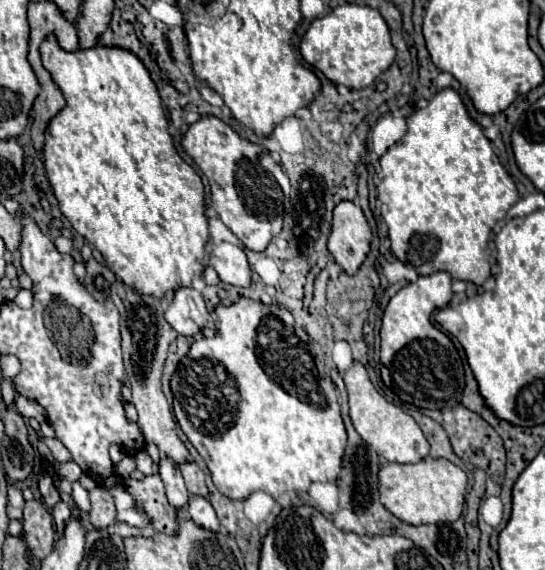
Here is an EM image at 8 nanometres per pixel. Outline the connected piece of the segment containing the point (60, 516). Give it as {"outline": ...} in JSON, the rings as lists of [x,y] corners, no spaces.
{"outline":[[[63,503],[55,505],[55,509],[53,509],[53,519],[55,519],[55,525],[57,525],[59,533],[61,533],[61,529],[63,529],[65,521],[67,521],[69,517],[71,517],[71,509],[69,509],[67,505],[63,505]]]}

